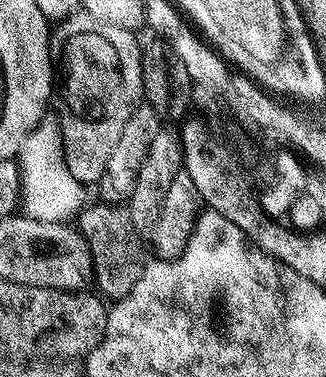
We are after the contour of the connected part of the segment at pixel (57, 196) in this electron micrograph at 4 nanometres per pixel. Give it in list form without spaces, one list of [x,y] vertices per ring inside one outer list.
[[[46,118],[37,125],[28,138],[23,142],[19,153],[21,170],[21,199],[20,207],[29,219],[40,222],[45,226],[57,226],[62,222],[78,215],[86,207],[86,185],[81,184],[67,170],[67,162],[61,145],[61,126],[56,119]]]

